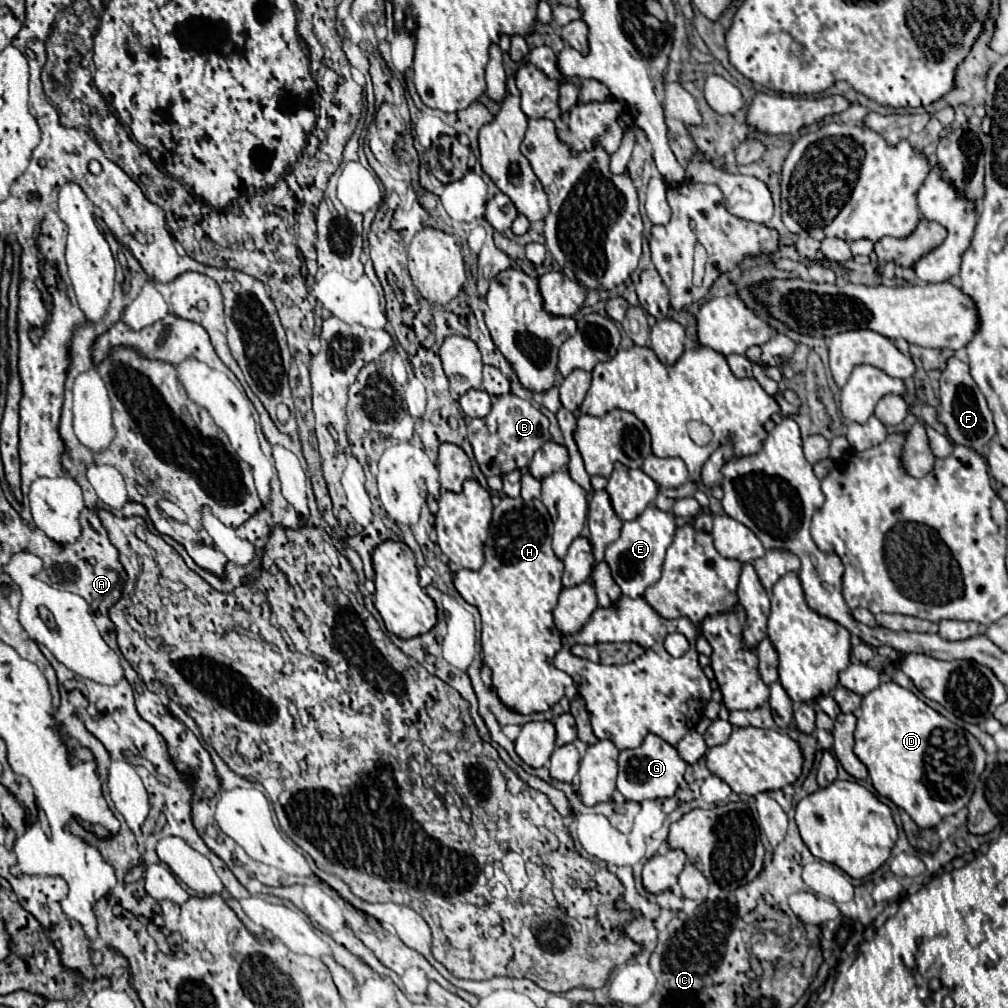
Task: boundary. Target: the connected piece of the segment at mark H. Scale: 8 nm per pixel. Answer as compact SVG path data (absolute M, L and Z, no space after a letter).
M504 497L496 507L490 523L490 535L486 539L484 555L486 561L478 571L460 569L454 575L454 585L462 599L474 605L482 617L482 653L484 663L492 669L492 685L504 705L530 715L536 711L546 711L558 703L566 693L566 685L572 679L554 667L552 659L562 647L562 635L554 625L552 609L556 607L558 595L562 591L562 559L558 559L550 547L552 539L552 519L540 499L524 501L522 497Z

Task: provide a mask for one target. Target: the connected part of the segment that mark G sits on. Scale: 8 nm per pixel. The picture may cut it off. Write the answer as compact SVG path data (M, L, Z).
M650 733L644 743L636 749L624 749L618 757L618 791L630 801L644 801L644 799L664 799L672 797L678 789L678 783L684 777L686 761L678 755L676 747L660 739L658 735Z

